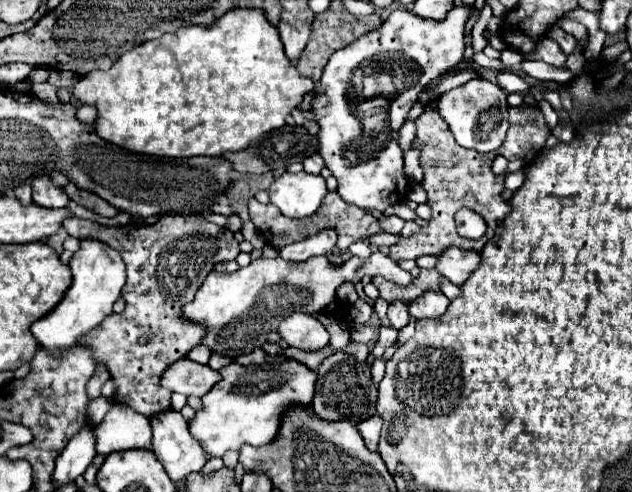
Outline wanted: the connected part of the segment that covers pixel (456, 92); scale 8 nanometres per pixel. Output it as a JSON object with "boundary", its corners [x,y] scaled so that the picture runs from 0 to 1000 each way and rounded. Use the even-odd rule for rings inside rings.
{"boundary":[[[748,161],[729,177],[720,177],[701,189],[691,201],[691,222],[698,238],[707,246],[710,262],[720,274],[720,287],[729,299],[774,311],[796,295],[805,262],[805,250],[802,250],[805,209],[802,209],[802,189],[790,173],[767,161]]]}

